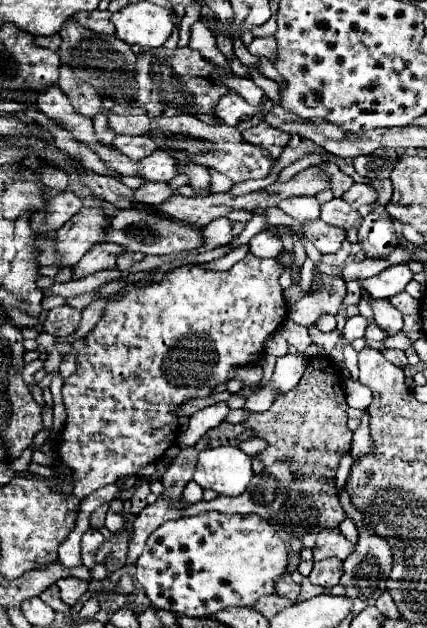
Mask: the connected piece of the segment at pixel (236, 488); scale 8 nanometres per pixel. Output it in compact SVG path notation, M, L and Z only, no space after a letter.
M219 446L199 454L193 480L201 488L211 488L217 494L239 496L253 476L251 456L237 446Z

